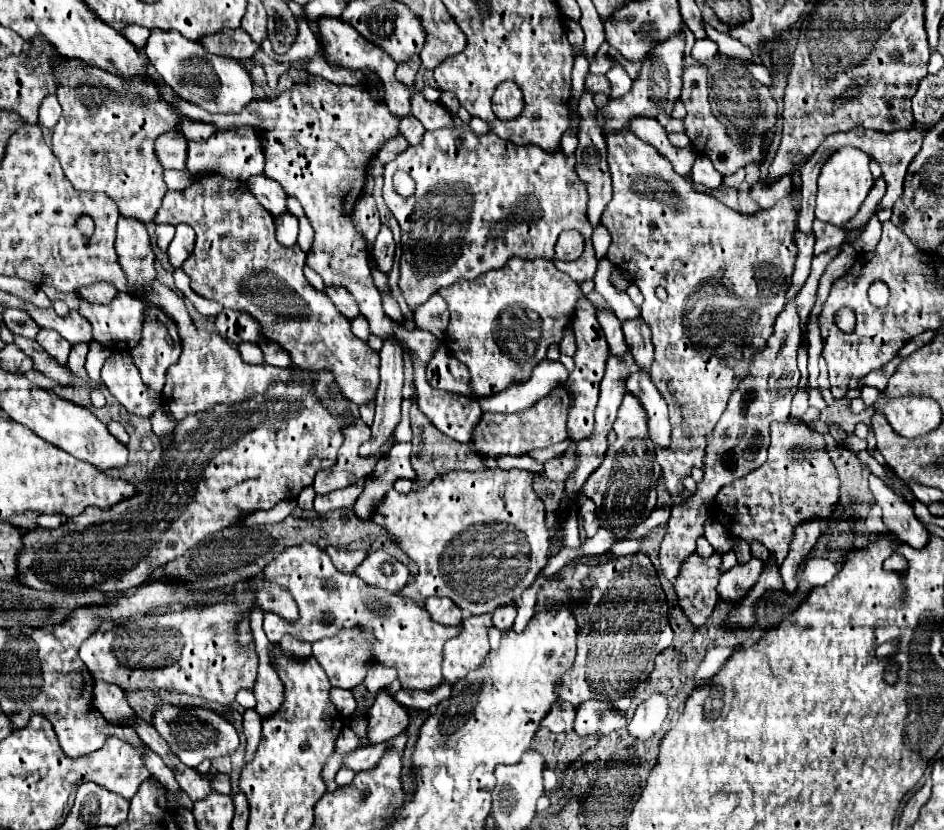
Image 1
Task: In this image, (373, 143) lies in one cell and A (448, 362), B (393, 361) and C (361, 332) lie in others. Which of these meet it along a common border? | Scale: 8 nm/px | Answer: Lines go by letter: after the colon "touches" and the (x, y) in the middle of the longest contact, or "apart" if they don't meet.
A: touches (440, 388)
B: touches (396, 341)
C: touches (367, 322)

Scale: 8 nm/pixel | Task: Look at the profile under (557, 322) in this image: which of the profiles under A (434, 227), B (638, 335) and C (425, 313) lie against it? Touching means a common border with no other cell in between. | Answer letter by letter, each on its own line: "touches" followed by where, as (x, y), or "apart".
A: touches (507, 263)
B: apart
C: touches (448, 312)

